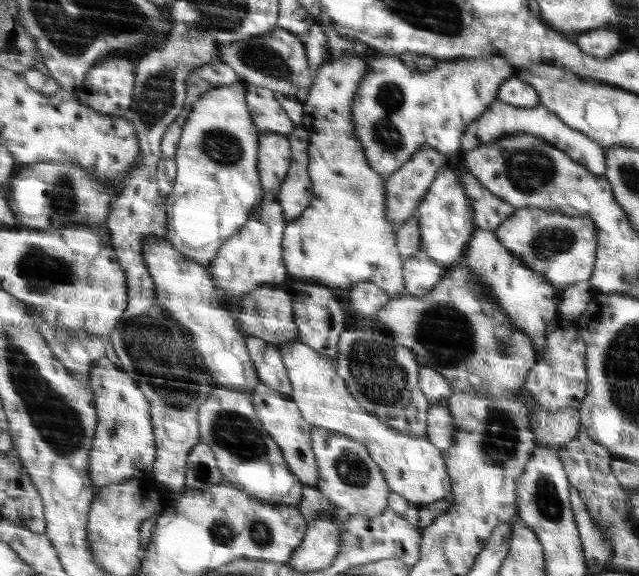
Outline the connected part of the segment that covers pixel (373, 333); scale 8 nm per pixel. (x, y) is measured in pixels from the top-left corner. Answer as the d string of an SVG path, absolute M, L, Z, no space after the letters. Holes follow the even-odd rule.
M355 314L351 315L350 319L349 329L341 333L339 353L333 361L359 405L365 405L368 413L386 422L387 419L404 412L409 405L411 387L413 389L418 387L417 375L420 375L418 359L415 359L415 352L411 351L409 346L403 347L395 343L385 324L379 323L376 317L366 320L365 317ZM361 323L367 323L369 327L365 325L361 327Z

